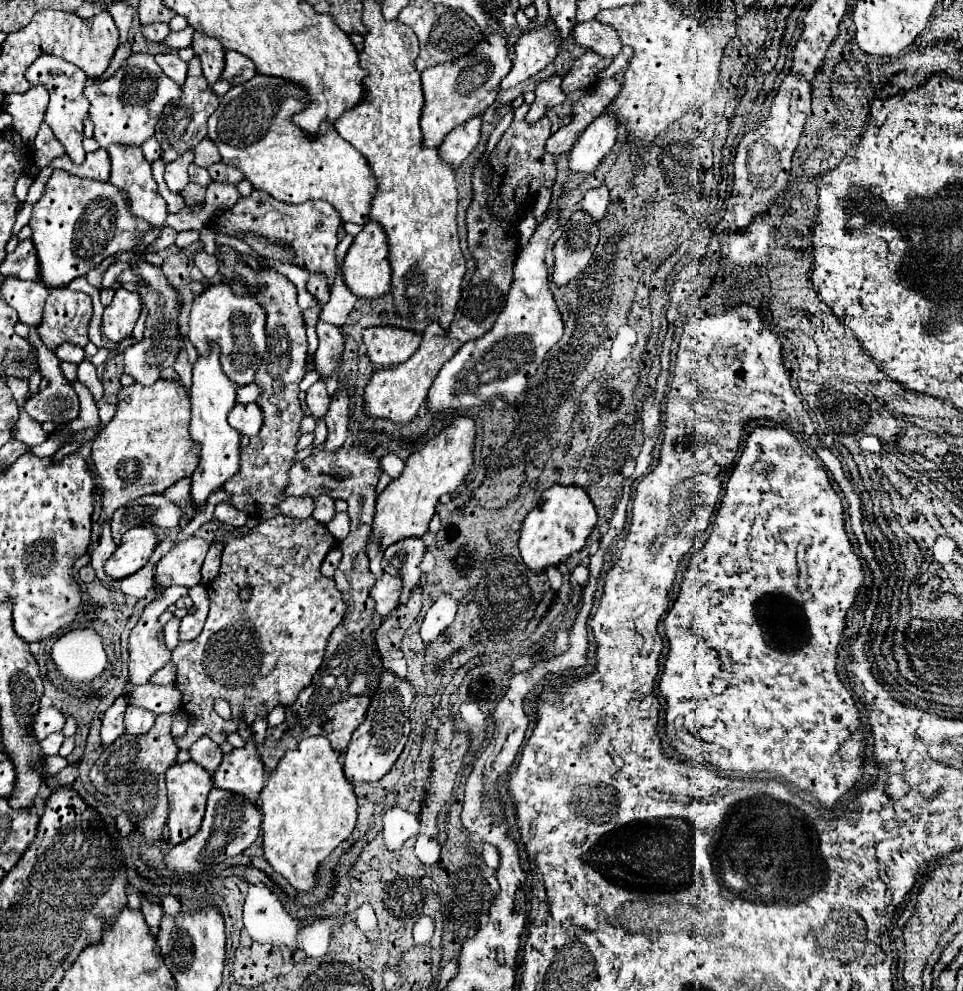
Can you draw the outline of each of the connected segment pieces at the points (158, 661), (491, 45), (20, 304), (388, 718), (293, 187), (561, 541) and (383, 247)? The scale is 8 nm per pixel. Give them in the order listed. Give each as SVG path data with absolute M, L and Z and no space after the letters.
M170 586L165 589L163 595L145 606L141 620L129 634L129 680L133 684L147 684L151 680L151 676L171 660L171 652L167 650L167 646L163 642L163 626L159 624L159 616L167 610L167 607L175 604L181 596L188 595L188 592L188 588Z
M485 36L483 44L475 48L475 52L447 64L439 64L435 68L427 68L421 72L421 88L423 88L423 112L421 112L421 132L423 146L437 148L443 138L467 122L469 118L481 116L493 102L499 92L499 82L509 74L511 60L507 60L507 44L503 44L501 36Z
M5 280L1 284L3 300L19 312L19 320L27 326L39 326L43 304L49 296L47 288L41 288L37 282L21 282L21 280Z
M389 670L383 672L381 684L375 690L375 696L371 698L371 708L365 720L355 728L351 744L343 754L343 770L351 784L377 782L393 768L409 736L409 706L413 696L415 688L407 680L401 680Z
M257 74L247 84L233 86L223 96L219 108L209 116L207 136L219 148L221 162L239 168L257 190L263 190L275 200L287 204L325 200L339 212L343 222L365 224L371 206L371 196L375 192L375 178L371 176L371 168L367 168L367 160L363 160L363 156L351 144L347 144L347 140L339 138L339 134L333 128L327 128L327 124L323 124L323 132L319 132L315 140L311 140L303 130L293 126L291 116L303 110L305 106L307 106L307 96L303 88L287 80Z
M553 486L545 490L543 502L535 510L531 510L523 522L519 540L521 558L535 574L543 572L549 566L557 566L563 558L583 550L595 524L597 524L597 510L583 488Z
M369 220L363 226L363 230L355 236L355 240L343 260L341 272L343 272L343 280L345 280L347 288L359 298L377 300L391 290L391 268L387 264L387 240L385 240L379 224Z

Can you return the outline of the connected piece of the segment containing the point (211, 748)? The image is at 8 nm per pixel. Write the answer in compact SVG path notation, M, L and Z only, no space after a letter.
M207 736L199 738L199 740L189 748L189 754L191 754L191 758L193 758L197 764L201 764L203 768L207 768L207 772L209 772L211 776L217 772L219 762L223 760L221 748L219 748L215 742L211 742Z

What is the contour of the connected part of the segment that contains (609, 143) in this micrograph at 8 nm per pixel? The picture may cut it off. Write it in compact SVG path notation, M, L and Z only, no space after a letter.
M605 112L605 116L595 118L573 144L569 152L569 170L581 174L583 178L589 178L601 160L611 152L615 138L615 124L611 124L611 116Z

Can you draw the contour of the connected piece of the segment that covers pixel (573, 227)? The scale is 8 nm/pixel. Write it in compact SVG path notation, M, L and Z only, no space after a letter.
M577 210L561 228L561 238L553 246L555 286L569 284L593 258L599 240L599 228L591 216Z

